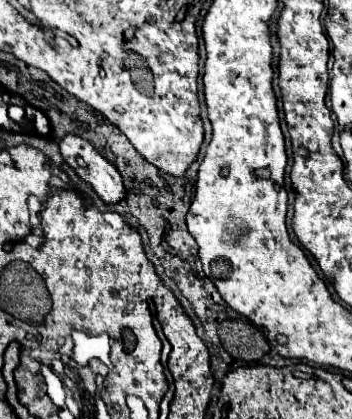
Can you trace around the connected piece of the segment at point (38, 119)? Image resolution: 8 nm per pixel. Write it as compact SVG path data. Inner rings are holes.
M38 109L34 111L34 117L30 117L30 121L32 121L38 135L50 135L50 123L48 123L46 115L42 115Z

